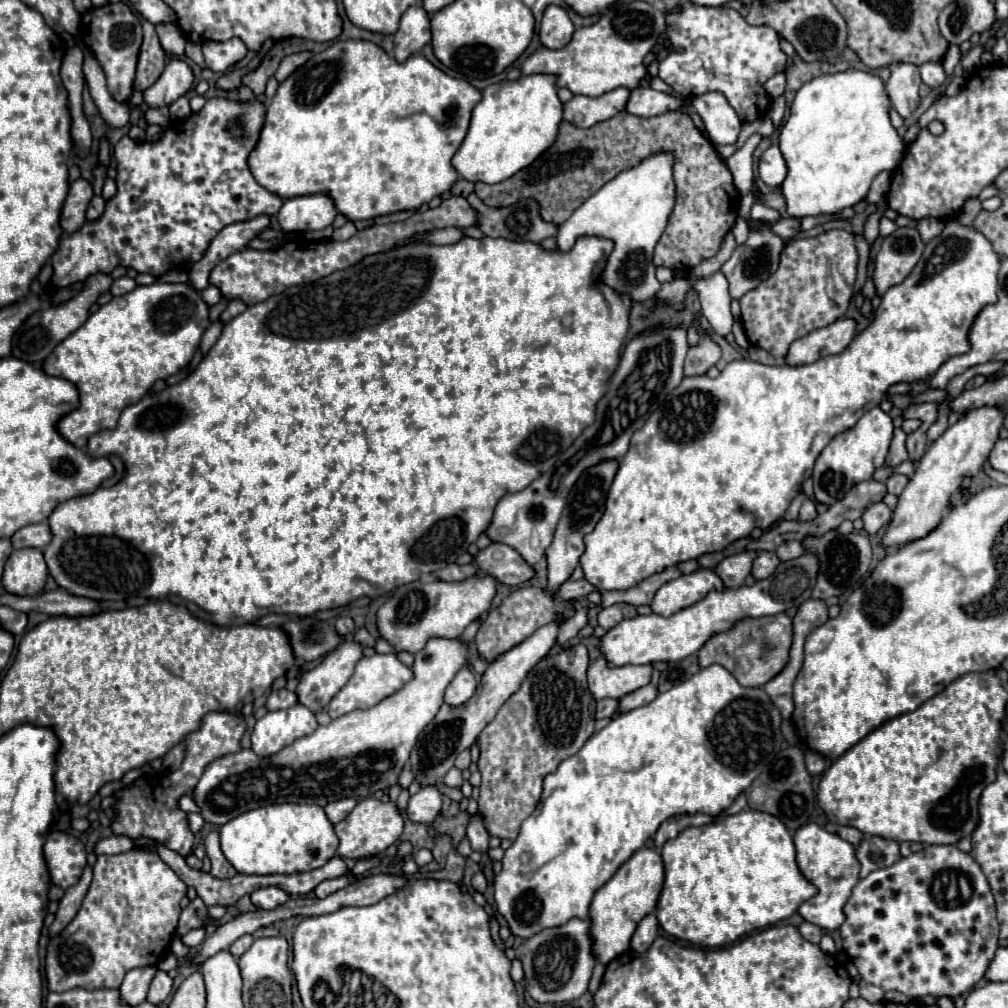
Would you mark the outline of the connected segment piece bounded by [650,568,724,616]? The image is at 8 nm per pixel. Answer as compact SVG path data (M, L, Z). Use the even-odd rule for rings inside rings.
M700 568L692 574L684 574L676 580L666 582L652 600L652 610L660 616L672 616L682 608L688 608L702 600L710 590L724 590L722 580L706 568Z

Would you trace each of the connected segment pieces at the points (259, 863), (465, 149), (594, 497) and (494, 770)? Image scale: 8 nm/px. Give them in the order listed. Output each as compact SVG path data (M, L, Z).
M272 804L224 824L220 844L228 862L242 874L294 874L320 868L336 856L338 836L324 808L316 804Z
M530 74L520 76L514 82L498 82L490 84L482 92L482 100L476 104L470 120L468 134L452 158L452 166L458 174L470 182L486 182L498 184L512 178L520 168L532 164L542 152L546 152L556 142L556 132L562 122L562 102L558 98L556 76L552 74Z
M606 460L600 462L592 468L588 468L580 480L574 484L570 496L568 496L568 504L562 512L562 518L556 526L556 534L552 544L546 548L546 560L548 560L548 594L554 598L556 592L560 590L560 586L570 578L570 574L574 572L574 568L578 566L580 556L584 554L584 536L588 532L594 530L594 526L598 524L600 516L604 514L604 504L606 504L606 496L610 490L610 484L614 480L614 474L618 470L618 462L616 460Z
M584 644L560 648L558 654L542 658L526 676L520 690L510 696L510 700L498 710L496 718L480 732L480 760L478 770L482 772L478 816L490 836L510 838L518 836L520 824L536 810L542 794L542 780L546 774L554 772L564 758L576 754L584 742L594 734L594 710L596 698L588 692L586 670L588 670L588 650Z

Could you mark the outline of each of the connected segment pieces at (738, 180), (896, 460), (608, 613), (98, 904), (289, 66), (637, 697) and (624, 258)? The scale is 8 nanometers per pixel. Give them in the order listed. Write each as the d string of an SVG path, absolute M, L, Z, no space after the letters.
M752 134L748 138L748 142L736 154L732 154L726 160L726 164L728 164L728 168L730 168L732 176L734 176L734 184L736 184L740 194L746 194L746 192L752 190L752 176L754 176L752 154L754 154L756 146L760 144L760 140L762 140L760 134Z
M896 428L894 430L894 438L892 438L892 444L890 444L890 452L886 456L886 466L898 466L902 464L904 460L908 460L908 450L906 450L906 434L902 428Z
M614 604L614 606L608 606L608 608L602 608L600 614L598 614L598 624L604 628L604 630L610 630L614 628L620 620L626 620L626 618L634 618L638 612L632 604Z
M134 846L122 854L100 854L94 864L94 878L88 894L78 910L76 918L48 944L46 954L46 982L50 992L66 992L76 986L86 990L98 988L118 988L126 972L142 968L148 964L160 964L166 956L176 924L180 918L180 900L186 896L186 884L176 876L176 872L162 862L162 858L148 850Z
M298 52L298 54L290 54L290 56L286 56L286 58L280 62L280 66L278 66L274 78L276 78L278 82L284 82L284 80L286 80L298 66L302 66L310 56L312 56L310 52Z
M654 676L652 678L652 682L650 684L646 684L644 688L638 688L636 692L630 692L628 696L624 696L622 700L620 700L620 712L624 714L624 712L630 712L632 708L640 708L640 706L644 706L644 704L650 704L654 698L658 696L658 676Z
M656 152L644 158L638 166L620 172L592 194L558 230L558 250L570 250L578 236L602 236L614 240L614 250L608 256L602 282L610 288L628 294L632 300L648 300L660 288L656 280L656 266L652 262L654 246L660 240L668 216L676 200L676 186L672 178L674 154Z

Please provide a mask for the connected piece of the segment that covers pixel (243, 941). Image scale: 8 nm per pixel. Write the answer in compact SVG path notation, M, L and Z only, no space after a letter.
M244 934L244 936L240 936L240 938L230 946L230 952L232 952L236 958L240 958L240 956L252 946L252 942L254 942L254 938L252 938L250 934Z

